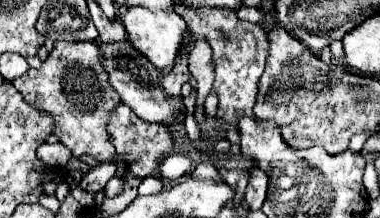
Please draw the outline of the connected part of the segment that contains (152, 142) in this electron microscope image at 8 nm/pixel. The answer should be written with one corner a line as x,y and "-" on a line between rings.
119,103
115,107
115,111
109,115
107,133
109,133
109,139
115,147
115,151
117,151
117,157
123,163
139,161
139,165
129,165
129,171
135,173
137,177
153,175
153,171
157,171
157,167
161,165
161,159
165,159
173,149
173,137
165,125
139,119
137,115
133,115
131,107
125,107
125,103

